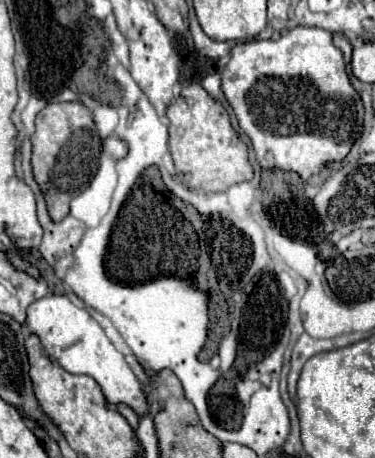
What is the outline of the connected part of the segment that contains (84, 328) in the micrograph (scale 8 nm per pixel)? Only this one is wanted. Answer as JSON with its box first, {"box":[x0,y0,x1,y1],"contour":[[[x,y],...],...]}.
{"box":[25,294,149,414],"contour":[[[49,294],[49,296],[33,302],[27,310],[25,326],[29,328],[29,332],[39,336],[45,352],[53,360],[57,360],[67,372],[93,376],[99,382],[99,386],[111,406],[125,402],[127,406],[133,408],[135,414],[149,412],[141,382],[137,380],[137,376],[125,362],[123,354],[111,344],[111,340],[105,336],[103,328],[89,316],[89,312],[83,308],[77,308],[67,296]]]}

